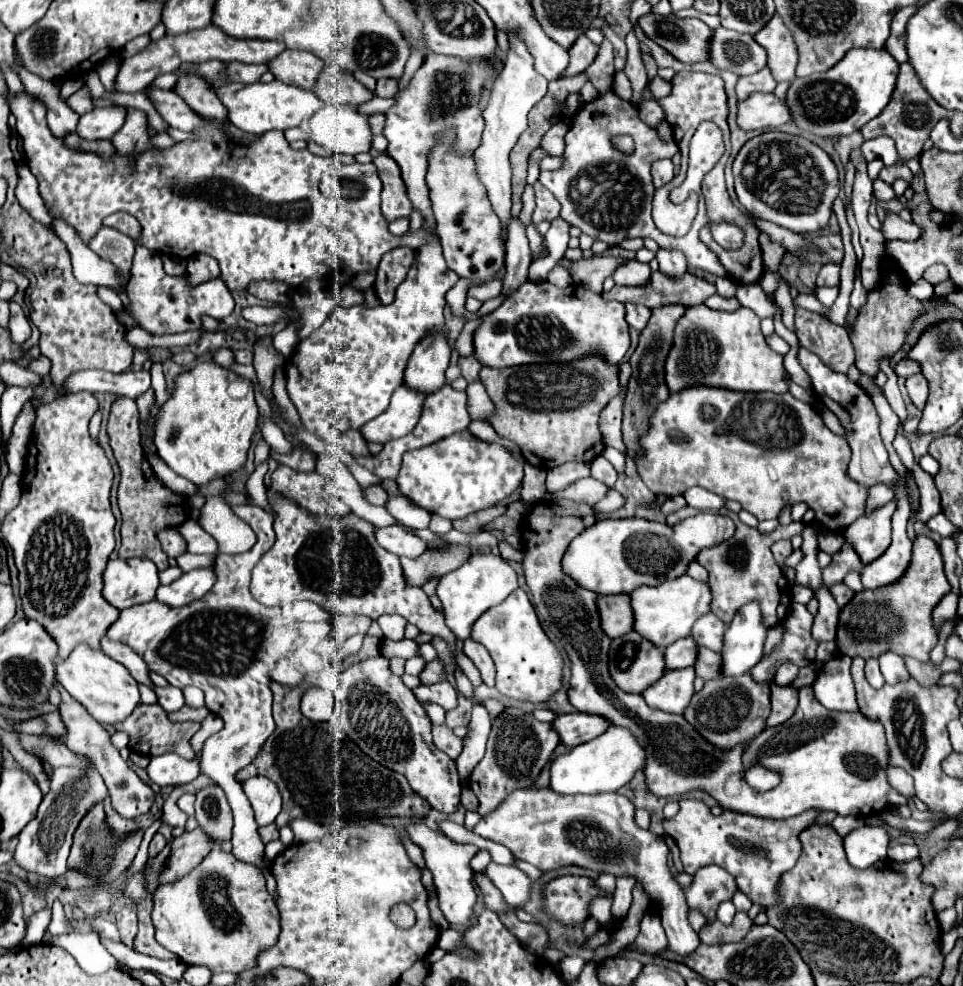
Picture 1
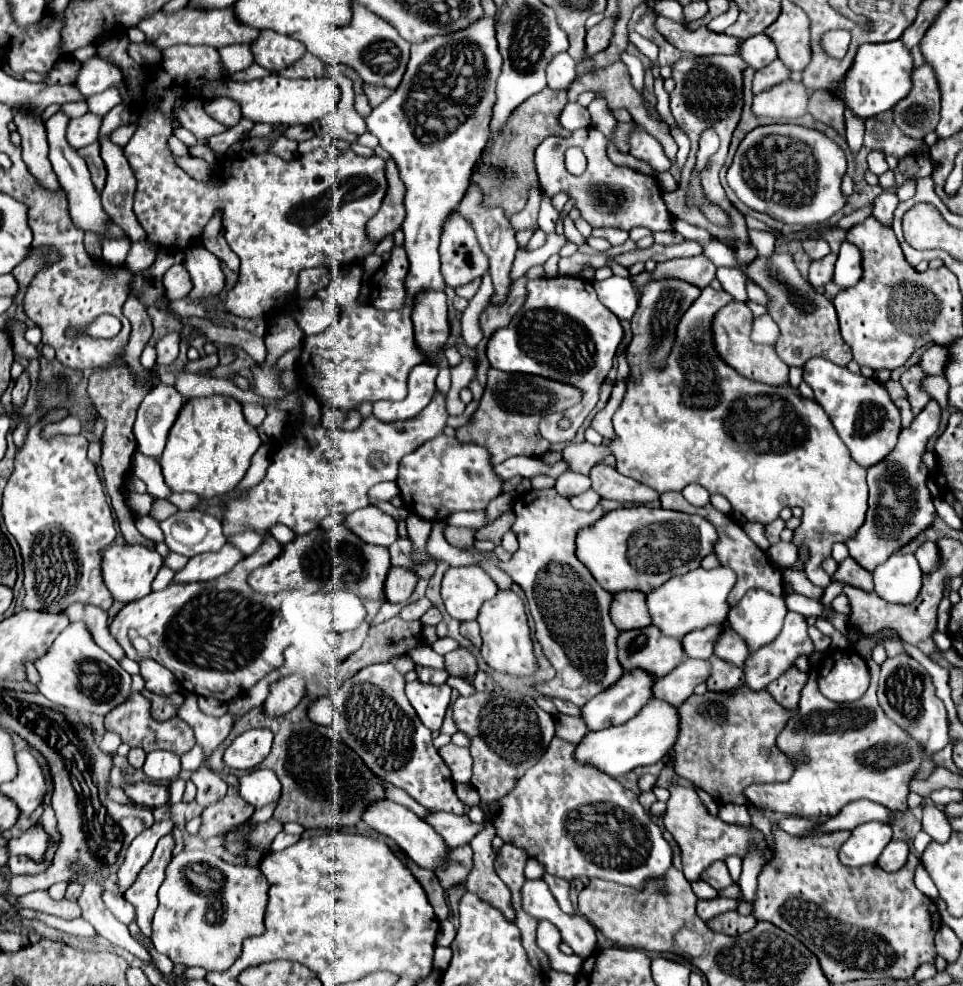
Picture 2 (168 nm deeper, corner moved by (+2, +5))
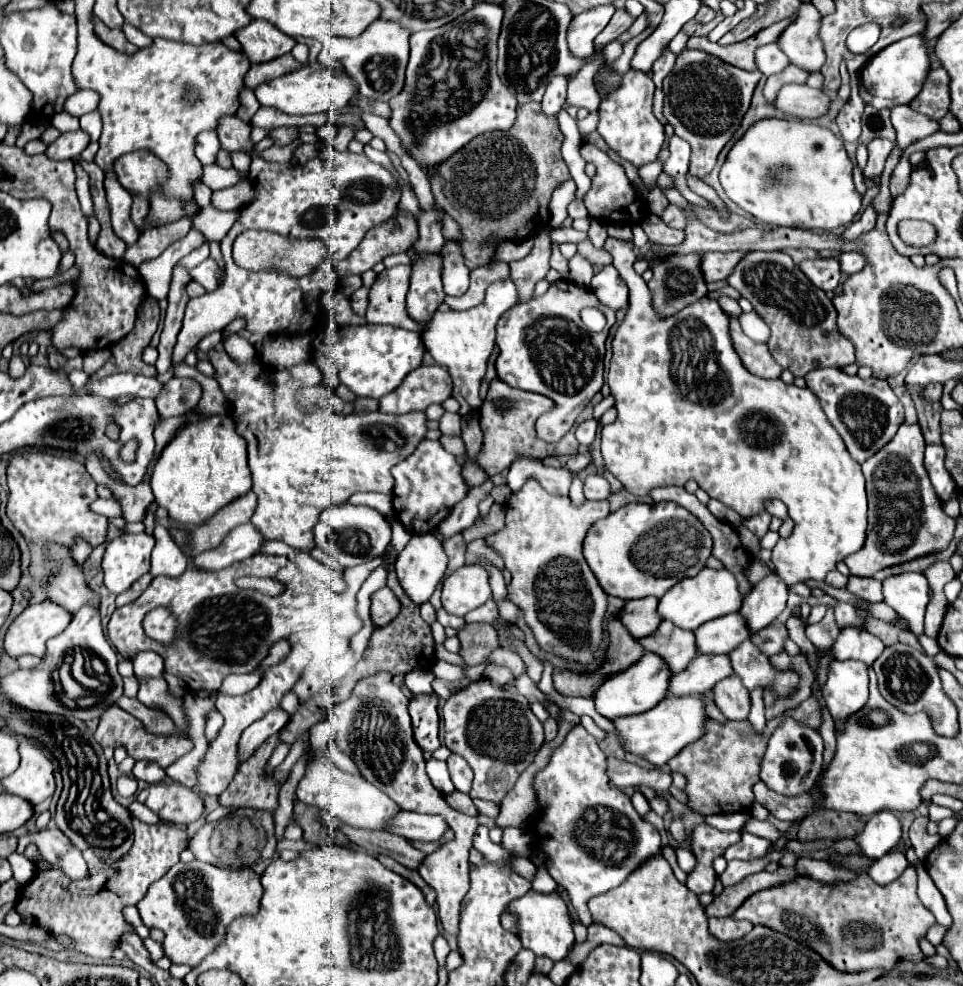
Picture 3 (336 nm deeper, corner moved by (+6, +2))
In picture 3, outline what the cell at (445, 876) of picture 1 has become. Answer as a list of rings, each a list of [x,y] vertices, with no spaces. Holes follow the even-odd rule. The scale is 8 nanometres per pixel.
[[[319,753],[313,755],[295,793],[301,803],[331,811],[335,817],[339,817],[341,821],[345,821],[351,827],[381,831],[385,827],[387,819],[399,811],[399,807],[393,805],[393,801],[385,793],[381,793],[381,789],[371,785],[359,773],[345,773],[329,757],[319,755]]]

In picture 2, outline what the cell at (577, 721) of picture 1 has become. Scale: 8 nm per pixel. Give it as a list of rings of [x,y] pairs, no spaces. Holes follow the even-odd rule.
[[[643,670],[625,672],[617,684],[581,706],[581,718],[587,730],[605,730],[625,724],[649,702],[651,684],[653,678]]]

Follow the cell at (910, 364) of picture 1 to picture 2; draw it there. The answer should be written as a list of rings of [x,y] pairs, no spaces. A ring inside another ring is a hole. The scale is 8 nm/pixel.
[[[931,346],[927,348],[917,366],[925,372],[925,374],[943,374],[943,366],[945,366],[945,358],[947,358],[947,348],[945,346]]]

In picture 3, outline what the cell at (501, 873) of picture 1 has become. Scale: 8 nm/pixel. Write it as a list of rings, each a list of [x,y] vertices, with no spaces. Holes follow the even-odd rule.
[[[531,889],[517,901],[511,901],[505,911],[517,917],[519,927],[517,935],[525,949],[533,951],[537,957],[549,957],[551,961],[561,961],[567,955],[567,947],[573,943],[573,929],[571,929],[571,915],[559,893],[541,895]]]

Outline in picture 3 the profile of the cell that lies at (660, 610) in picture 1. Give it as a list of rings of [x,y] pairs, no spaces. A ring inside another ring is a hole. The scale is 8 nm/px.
[[[701,569],[695,577],[689,577],[677,585],[673,585],[659,601],[659,615],[663,619],[673,621],[677,627],[681,629],[689,629],[695,631],[699,625],[735,613],[739,611],[743,605],[743,593],[739,593],[739,585],[733,573],[729,573],[727,569]]]

